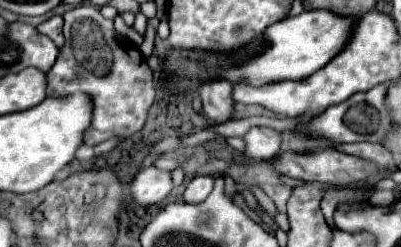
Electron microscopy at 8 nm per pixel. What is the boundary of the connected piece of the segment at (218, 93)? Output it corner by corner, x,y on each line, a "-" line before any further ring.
215,79
199,85
199,95
203,101
203,111
207,117
215,121
227,121
233,115
233,101
231,101
231,81

